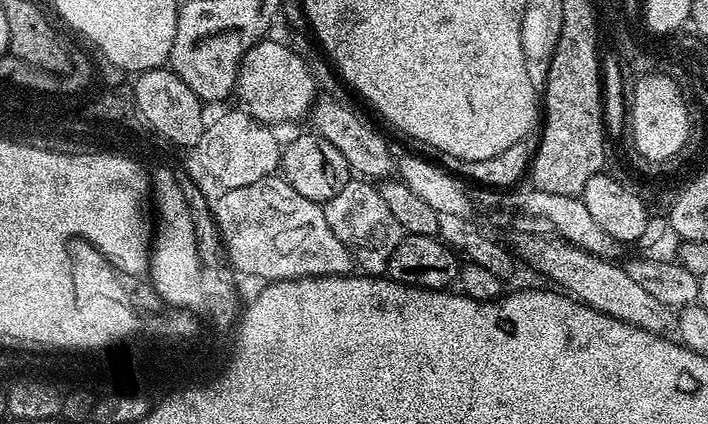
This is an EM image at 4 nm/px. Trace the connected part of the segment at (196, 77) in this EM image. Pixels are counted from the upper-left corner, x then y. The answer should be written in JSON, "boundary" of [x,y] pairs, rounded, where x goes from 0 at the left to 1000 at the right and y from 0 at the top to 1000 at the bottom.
{"boundary":[[[319,61],[319,66],[302,71],[302,75],[274,85],[274,94],[257,94],[254,68],[249,64],[246,108],[242,111],[237,151],[287,243],[308,241],[332,215],[338,165],[333,146],[336,146],[342,118],[350,104],[364,101],[369,92],[371,92],[371,83],[356,75],[353,61],[345,61],[345,66]]]}

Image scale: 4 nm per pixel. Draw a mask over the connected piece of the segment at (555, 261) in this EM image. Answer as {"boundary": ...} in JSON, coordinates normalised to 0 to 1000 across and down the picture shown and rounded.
{"boundary":[[[732,554],[734,557],[726,559],[725,578],[722,575],[727,601],[736,616],[740,611],[754,639],[764,642],[781,660],[787,670],[781,670],[787,682],[795,684],[822,717],[832,717],[835,726],[862,750],[893,764],[914,783],[944,788],[951,781],[951,729],[929,712],[929,703],[924,703],[914,684],[907,684],[907,675],[901,675],[901,665],[890,656],[886,630],[863,613],[839,606],[828,590],[818,587],[806,571],[787,564],[781,554]]]}

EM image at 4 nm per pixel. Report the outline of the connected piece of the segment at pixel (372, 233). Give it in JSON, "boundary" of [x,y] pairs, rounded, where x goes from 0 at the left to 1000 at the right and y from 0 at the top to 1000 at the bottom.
{"boundary":[[[514,420],[493,422],[492,434],[483,439],[483,448],[477,448],[477,458],[472,458],[472,467],[462,472],[455,488],[460,526],[466,542],[472,542],[472,561],[494,590],[501,630],[523,651],[542,651],[551,599],[556,599],[562,571],[571,564],[573,550],[545,486],[535,441]]]}

